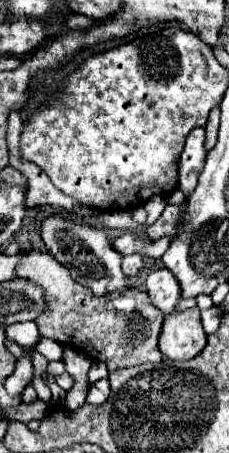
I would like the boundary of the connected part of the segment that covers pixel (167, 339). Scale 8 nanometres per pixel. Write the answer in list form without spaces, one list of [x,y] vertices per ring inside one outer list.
[[[184,310],[166,316],[160,332],[160,352],[170,360],[190,360],[206,346],[206,334],[200,324],[200,310]]]

